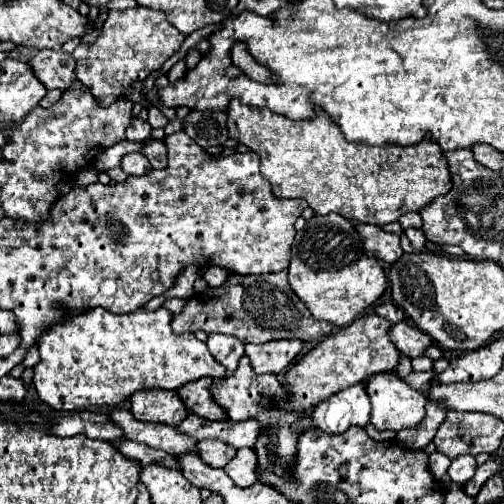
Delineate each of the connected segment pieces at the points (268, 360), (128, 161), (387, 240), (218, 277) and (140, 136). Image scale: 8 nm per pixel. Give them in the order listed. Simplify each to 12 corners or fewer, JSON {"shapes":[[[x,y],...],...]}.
{"shapes":[[[300,340],[246,344],[256,374],[280,374],[292,364]],[[142,152],[126,154],[120,168],[130,176],[144,176],[152,170]],[[358,224],[366,254],[392,264],[402,256],[398,234]],[[211,266],[203,276],[210,287],[223,285],[228,271]],[[134,118],[126,128],[130,142],[144,142],[152,132],[150,124]]]}

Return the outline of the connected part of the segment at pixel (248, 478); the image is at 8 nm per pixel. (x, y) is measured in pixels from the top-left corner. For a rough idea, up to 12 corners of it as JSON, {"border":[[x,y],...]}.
{"border":[[240,448],[224,472],[236,486],[252,486],[254,450]]}

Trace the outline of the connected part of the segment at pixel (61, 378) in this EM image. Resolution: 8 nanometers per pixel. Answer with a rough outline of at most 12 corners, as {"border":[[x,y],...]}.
{"border":[[64,312],[38,338],[54,410],[222,368],[172,312]]}

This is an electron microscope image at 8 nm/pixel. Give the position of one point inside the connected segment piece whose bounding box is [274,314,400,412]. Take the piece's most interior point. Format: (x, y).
(353, 353)

